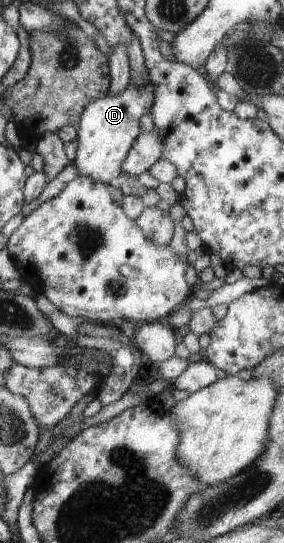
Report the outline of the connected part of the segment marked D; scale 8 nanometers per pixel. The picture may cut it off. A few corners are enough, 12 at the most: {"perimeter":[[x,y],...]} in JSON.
{"perimeter":[[130,84],[86,105],[76,126],[78,175],[105,185],[142,132],[153,86]]}

